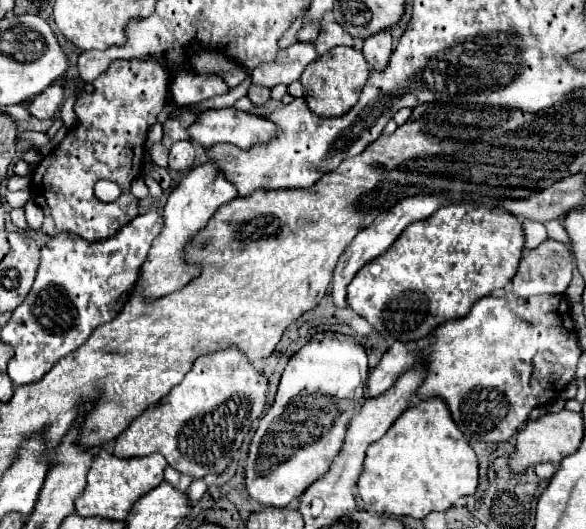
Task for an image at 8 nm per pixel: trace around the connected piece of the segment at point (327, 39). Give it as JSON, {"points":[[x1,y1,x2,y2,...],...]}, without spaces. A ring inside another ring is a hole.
{"points":[[324,20,322,22,322,30,314,42,314,48,316,48,316,54,322,56,326,50,334,48,334,46,352,46,352,36,346,34,346,30,342,30,342,26,338,26,336,22,330,22,330,20]]}

